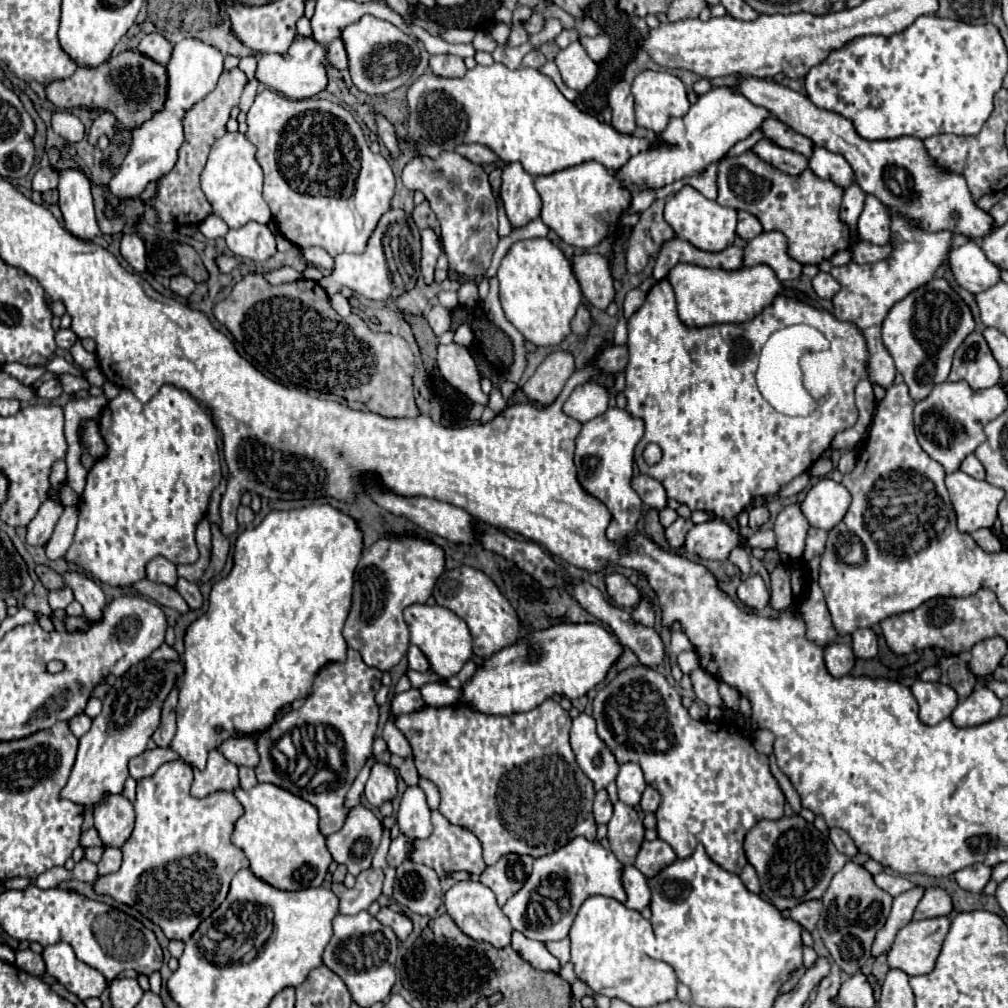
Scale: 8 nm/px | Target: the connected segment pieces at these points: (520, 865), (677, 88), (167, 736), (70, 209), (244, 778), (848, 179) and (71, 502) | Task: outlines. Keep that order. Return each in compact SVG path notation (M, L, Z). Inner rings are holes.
M510 853L506 857L502 857L496 865L490 865L484 869L484 873L480 875L480 881L494 891L500 907L514 893L518 893L522 889L528 875L532 873L532 861L534 859L530 855Z
M642 71L632 81L632 95L634 95L634 111L636 111L636 125L644 127L652 133L664 131L668 125L668 119L672 115L686 115L690 101L686 85L666 71Z
M172 689L172 693L168 695L168 699L164 701L162 707L162 723L158 727L158 731L152 735L154 743L158 747L170 747L170 741L176 733L176 703L178 703L178 689Z
M64 169L60 171L58 191L66 229L80 239L96 237L100 231L94 217L90 177L80 169Z
M240 767L240 787L242 789L252 789L256 785L256 775L254 775L254 769L250 767Z
M816 147L812 159L808 159L808 165L820 179L832 181L842 189L848 189L856 179L850 163L842 155L830 153L824 147Z
M69 485L61 489L60 497L64 507L76 506L79 501L79 495L77 495Z

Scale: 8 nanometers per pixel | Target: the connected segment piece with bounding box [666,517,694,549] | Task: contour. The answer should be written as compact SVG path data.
M678 517L668 529L666 529L666 539L668 539L668 543L672 545L672 547L682 547L684 545L684 537L686 537L686 533L688 533L688 529L692 529L694 527L694 523L690 521L690 519L682 519L682 517Z

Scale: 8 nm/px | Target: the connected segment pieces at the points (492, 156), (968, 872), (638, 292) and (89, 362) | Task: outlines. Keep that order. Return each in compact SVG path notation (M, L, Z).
M460 145L456 149L456 153L460 153L462 157L466 157L468 161L478 163L478 165L494 165L494 163L498 163L496 153L488 151L488 147L484 147L484 145Z
M974 863L974 865L960 869L954 877L962 889L980 893L986 887L986 883L990 881L990 875L992 875L992 867L988 867L984 863Z
M632 289L624 299L624 315L632 315L644 301L646 293L642 289Z
M76 341L74 343L74 347L72 347L72 357L74 357L74 361L82 367L82 369L94 369L94 367L98 367L98 361L96 361L96 355L90 355L84 347L82 347L82 343L80 341Z

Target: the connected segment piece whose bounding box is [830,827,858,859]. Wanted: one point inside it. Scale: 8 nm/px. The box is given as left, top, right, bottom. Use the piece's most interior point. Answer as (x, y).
(841, 839)

